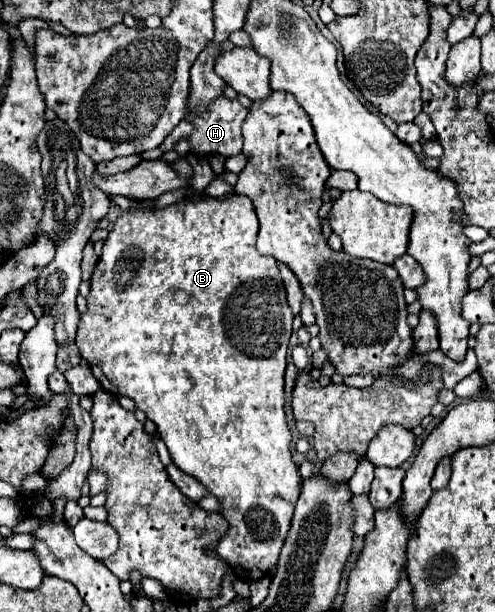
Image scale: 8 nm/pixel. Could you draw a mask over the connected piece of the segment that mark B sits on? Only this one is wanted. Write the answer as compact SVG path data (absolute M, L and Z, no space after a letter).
M230 194L226 198L186 198L162 210L126 210L114 222L108 238L104 242L104 252L94 268L90 280L90 296L88 296L88 312L82 314L76 346L80 356L88 360L92 374L100 382L100 386L114 396L128 396L136 402L136 406L158 426L160 438L164 440L172 462L184 470L186 474L200 480L222 504L222 516L228 520L230 528L226 536L222 536L218 544L218 554L230 564L234 574L240 580L252 582L264 578L272 566L278 562L280 548L284 544L284 536L290 528L292 512L300 494L300 474L298 466L292 462L290 452L290 428L284 416L284 368L286 368L286 350L292 330L292 310L286 302L286 290L278 272L278 264L272 256L262 256L256 250L256 234L258 234L258 218L252 202L246 196Z

